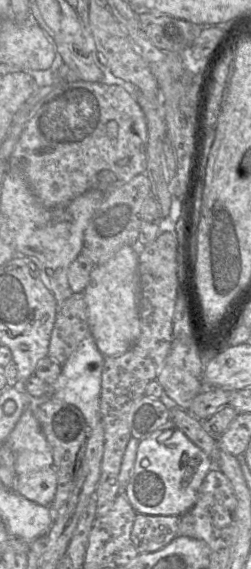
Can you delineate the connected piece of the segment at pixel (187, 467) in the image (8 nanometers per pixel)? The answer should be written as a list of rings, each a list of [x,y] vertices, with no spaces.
[[[179,428],[157,429],[149,437],[140,440],[132,475],[122,492],[137,513],[157,516],[181,516],[196,504],[200,488],[207,473],[212,468],[214,468],[213,460]]]

